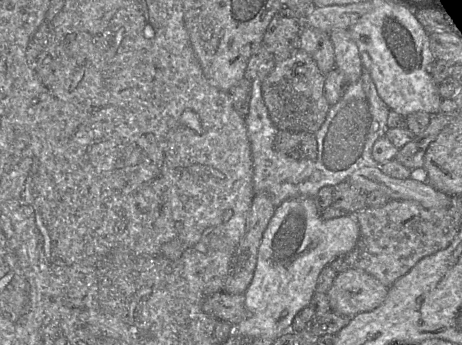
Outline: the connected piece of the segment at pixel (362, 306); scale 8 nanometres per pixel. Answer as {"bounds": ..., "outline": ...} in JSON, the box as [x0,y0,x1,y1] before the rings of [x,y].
{"bounds":[326,268,388,316],"outline":[[[350,268],[337,274],[326,294],[331,310],[341,315],[355,316],[380,306],[388,289],[367,272]]]}

